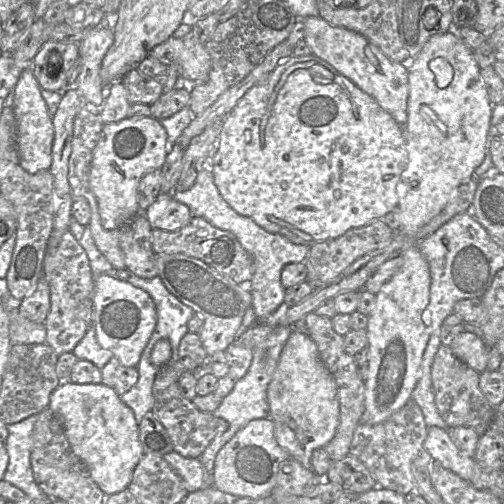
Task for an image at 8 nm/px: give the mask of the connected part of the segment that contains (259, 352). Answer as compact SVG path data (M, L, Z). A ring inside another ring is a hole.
M283 302L265 321L257 320L252 306L250 306L244 314L242 329L251 327L255 323L264 323L274 328L266 339L252 349L253 358L247 373L241 379L235 381L231 392L222 400L219 407L212 412L215 417L226 420L229 423L229 428L223 434L215 436L199 458L203 465L205 475L211 476L208 478L209 485L212 484L215 459L220 449L250 421L268 418L270 416L270 408L267 401L267 387L277 367L281 351L293 330L293 326L283 325L283 319L288 309L289 306Z

